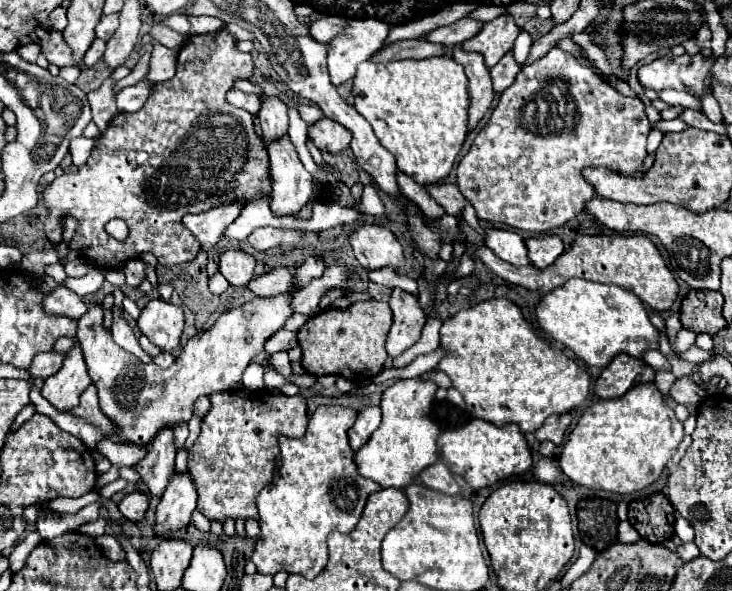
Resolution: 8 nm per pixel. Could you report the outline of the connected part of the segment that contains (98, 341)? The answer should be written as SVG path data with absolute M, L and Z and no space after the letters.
M291 284L291 292L285 292L285 296L253 298L241 308L223 312L209 330L199 332L183 346L183 352L167 370L161 370L155 364L141 364L133 354L119 348L113 342L113 336L103 328L101 304L91 302L87 314L77 320L75 338L83 350L91 382L97 386L99 408L117 428L117 440L147 446L159 428L175 428L189 422L193 402L199 396L241 384L241 376L249 362L263 352L265 342L281 330L285 320L293 314L291 300L295 292L297 288Z

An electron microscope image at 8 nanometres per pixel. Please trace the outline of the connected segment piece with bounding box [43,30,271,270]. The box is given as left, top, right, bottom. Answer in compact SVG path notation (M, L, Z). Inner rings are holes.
M227 30L189 36L177 54L175 76L167 82L153 84L153 92L139 112L115 114L111 124L101 132L101 138L87 162L79 170L65 172L45 186L43 202L49 210L45 220L47 240L55 246L65 242L63 218L73 216L79 226L67 246L87 258L87 262L95 268L107 266L101 270L119 270L125 262L139 258L143 252L151 252L161 266L193 260L200 251L200 243L181 222L187 212L197 214L211 210L225 200L235 198L243 198L247 202L261 190L271 188L269 158L261 138L255 134L251 114L241 108L231 108L225 98L235 80L249 80L253 76L253 68L253 56L239 52L237 40ZM113 218L123 218L127 222L127 240L119 242L105 232L105 224Z

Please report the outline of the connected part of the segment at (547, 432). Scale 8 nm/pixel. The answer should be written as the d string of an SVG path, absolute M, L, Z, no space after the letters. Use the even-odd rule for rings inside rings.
M557 414L557 416L549 416L543 426L539 428L539 432L535 432L537 440L543 442L543 440L549 440L553 444L561 444L565 440L565 434L567 434L567 428L571 424L573 416L571 414Z

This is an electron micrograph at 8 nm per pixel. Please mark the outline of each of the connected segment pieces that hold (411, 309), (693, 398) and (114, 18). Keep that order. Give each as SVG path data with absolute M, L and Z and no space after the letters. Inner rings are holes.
M401 288L393 290L389 306L393 310L393 326L387 338L387 352L395 358L419 340L427 318L419 300Z
M681 378L681 380L675 380L675 384L671 388L671 396L679 404L699 406L703 396L705 396L705 388L695 384L695 382L691 382L689 378Z
M117 14L101 16L101 20L99 20L97 28L95 28L95 34L97 34L97 38L101 38L101 40L107 42L107 40L115 34L117 26L119 26L119 16L117 16Z

